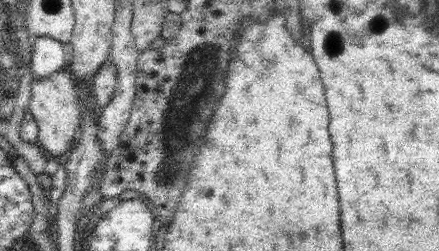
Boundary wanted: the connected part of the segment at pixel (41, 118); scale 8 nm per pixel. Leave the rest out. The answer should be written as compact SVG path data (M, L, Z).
M67 68L59 69L50 77L33 79L29 111L38 125L39 145L49 156L63 160L75 144L75 134L81 123L82 105L78 102L76 81Z

